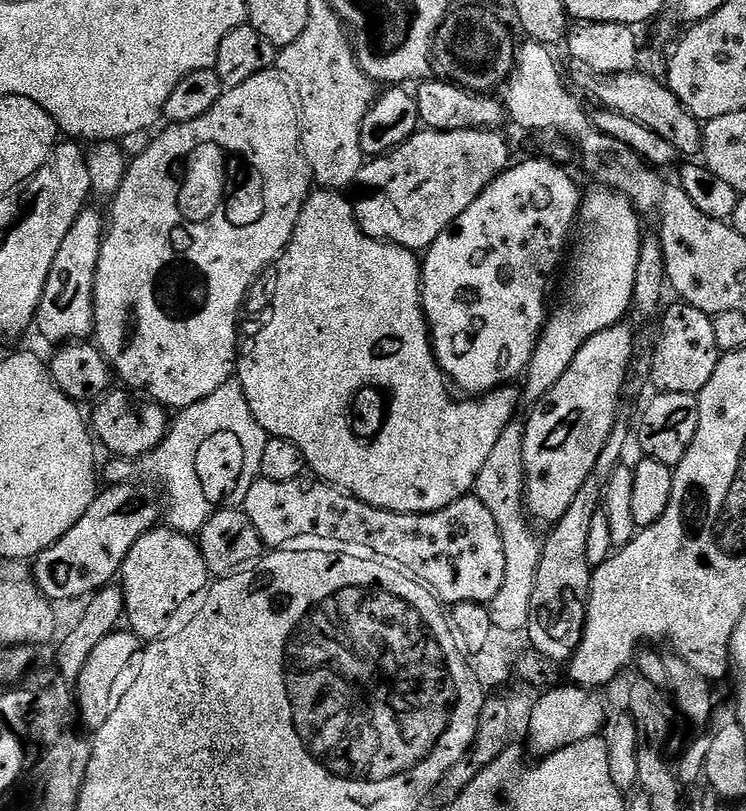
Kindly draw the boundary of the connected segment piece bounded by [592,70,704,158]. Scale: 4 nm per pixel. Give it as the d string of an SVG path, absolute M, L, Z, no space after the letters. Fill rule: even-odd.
M640 71L600 76L592 88L593 94L596 95L595 103L618 114L626 114L626 118L634 118L642 122L642 126L650 126L650 130L654 130L654 134L662 134L662 138L666 138L666 142L670 142L670 146L674 146L674 150L681 157L699 157L704 146L704 129L701 121L686 111L680 99L668 89L667 83L660 81L659 84L654 77Z

